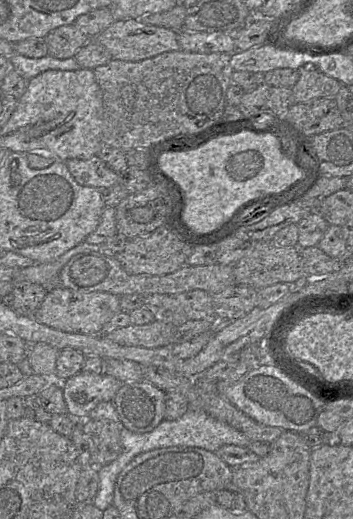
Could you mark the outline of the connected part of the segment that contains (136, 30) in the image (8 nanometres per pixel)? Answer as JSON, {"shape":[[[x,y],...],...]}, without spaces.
{"shape":[[[140,19],[118,20],[93,38],[101,43],[113,59],[140,62],[169,51],[180,50],[178,32],[169,28],[148,25]]]}

